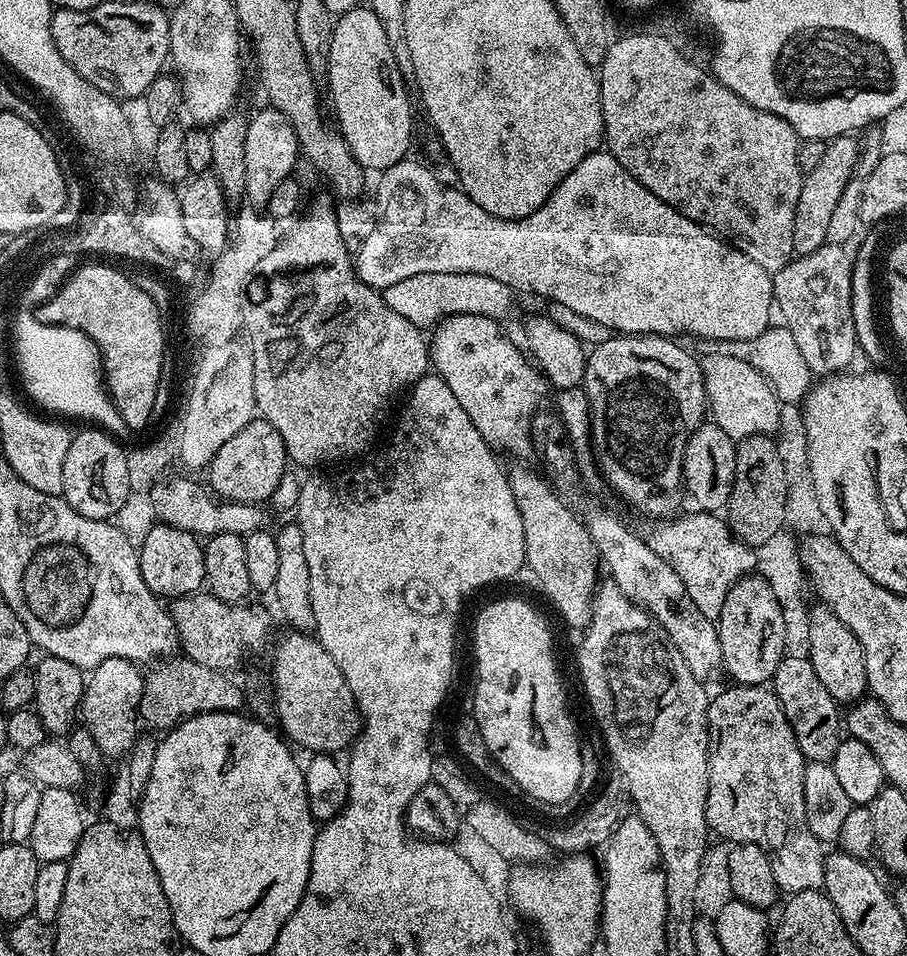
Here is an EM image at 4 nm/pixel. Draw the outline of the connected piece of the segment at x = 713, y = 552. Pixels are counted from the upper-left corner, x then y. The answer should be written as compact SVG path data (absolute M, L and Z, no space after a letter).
M699 510L685 511L671 518L660 518L649 532L646 539L650 550L682 578L682 586L686 586L686 594L694 598L694 606L706 614L710 621L719 621L722 606L726 602L726 594L742 579L756 572L756 554L749 545L732 533L727 519L715 512Z

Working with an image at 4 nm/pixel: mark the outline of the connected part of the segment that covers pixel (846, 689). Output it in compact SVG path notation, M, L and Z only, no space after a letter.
M816 606L809 611L810 618L810 654L808 661L814 666L814 674L818 674L822 686L830 698L834 698L837 705L851 706L858 700L865 699L868 692L868 679L866 678L866 658L862 650L862 644L854 634L829 608Z

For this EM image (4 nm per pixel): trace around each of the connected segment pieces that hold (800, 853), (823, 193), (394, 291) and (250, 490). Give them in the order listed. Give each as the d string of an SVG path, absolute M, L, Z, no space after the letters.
M736 684L725 692L713 695L708 702L708 793L706 794L706 822L713 833L732 844L753 844L758 846L770 858L770 866L774 870L774 882L781 893L805 892L806 890L820 890L824 887L824 857L825 845L814 834L810 834L810 826L806 822L806 810L802 798L802 778L806 763L802 750L794 738L794 730L790 730L790 722L778 702L771 687L762 684Z
M849 134L827 141L826 154L818 162L818 167L810 170L804 177L802 194L798 198L798 210L794 210L794 253L796 256L814 254L823 244L828 243L826 229L830 227L830 217L838 207L838 198L842 190L856 176L856 167L860 161L861 145L856 145L857 137Z
M414 274L414 278L405 278L403 282L394 282L394 286L383 289L382 295L390 310L414 322L414 326L428 330L445 316L458 314L489 316L492 320L503 321L504 316L512 312L514 290L498 282L498 278L486 278L486 274Z
M254 418L218 454L214 454L211 464L206 469L206 484L221 501L233 504L263 505L271 501L285 473L289 471L288 451L282 442L282 434L270 426L263 418Z

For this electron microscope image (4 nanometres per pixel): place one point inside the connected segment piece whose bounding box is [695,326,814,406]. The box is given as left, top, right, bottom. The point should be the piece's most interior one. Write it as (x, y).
(774, 353)

